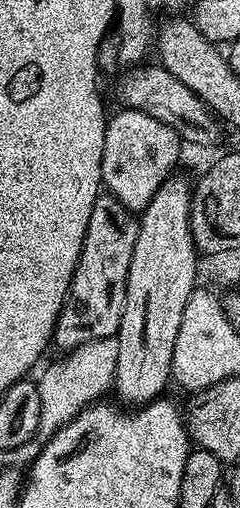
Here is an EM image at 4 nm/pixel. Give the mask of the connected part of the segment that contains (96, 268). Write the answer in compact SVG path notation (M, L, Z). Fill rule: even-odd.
M111 195L96 198L90 211L90 223L86 223L86 239L82 239L82 251L78 267L74 267L68 297L56 320L52 341L60 351L71 351L94 339L115 337L120 329L122 307L126 303L126 279L130 271L130 259L134 259L134 243L138 243L140 222L118 199Z

